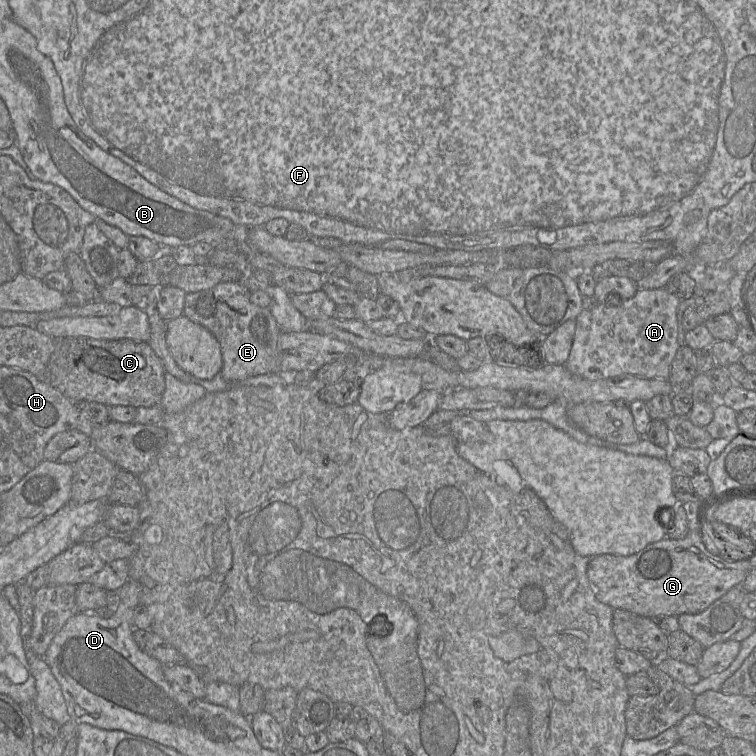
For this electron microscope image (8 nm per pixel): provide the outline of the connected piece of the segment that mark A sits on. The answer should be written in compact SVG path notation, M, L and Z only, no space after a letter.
M639 289L634 297L617 307L599 305L585 310L576 318L572 348L564 365L572 374L587 380L602 380L623 374L647 379L668 380L672 362L680 347L678 339L677 310L680 299L663 289Z

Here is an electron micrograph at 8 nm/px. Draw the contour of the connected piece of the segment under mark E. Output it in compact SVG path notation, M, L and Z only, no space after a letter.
M227 281L208 290L187 293L185 297L183 316L209 330L217 339L223 359L220 374L229 383L278 373L277 342L282 330L270 308L253 304L250 294L240 281Z

